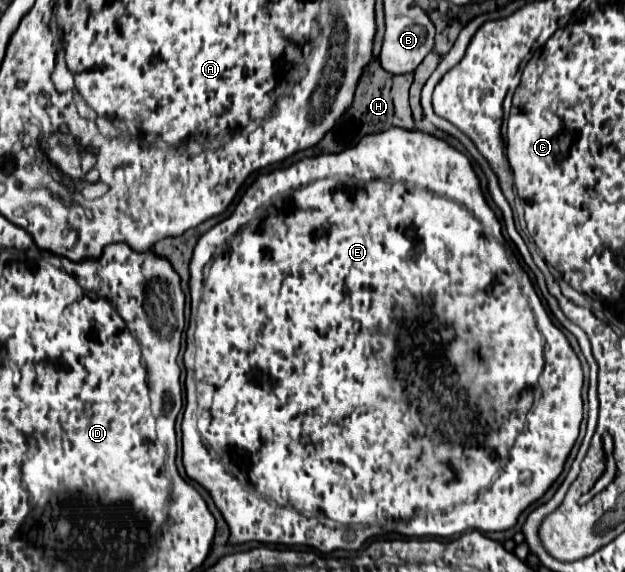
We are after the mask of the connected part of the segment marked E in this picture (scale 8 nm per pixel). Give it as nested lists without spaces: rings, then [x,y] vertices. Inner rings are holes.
[[[389,128],[385,132],[365,136],[357,146],[349,150],[304,158],[291,166],[258,176],[241,196],[235,212],[199,238],[193,250],[189,272],[191,317],[186,330],[187,404],[181,424],[183,464],[187,476],[209,490],[225,522],[229,524],[233,542],[243,544],[255,540],[263,544],[311,546],[319,552],[333,552],[357,550],[367,538],[391,532],[408,538],[444,539],[463,534],[467,530],[507,530],[517,522],[519,514],[531,502],[539,500],[561,474],[565,458],[569,456],[577,440],[579,424],[583,419],[581,362],[565,334],[551,322],[527,272],[504,238],[501,225],[493,210],[487,206],[479,188],[479,180],[471,168],[469,158],[451,148],[447,142],[419,130]],[[331,174],[349,176],[355,180],[329,178]],[[377,178],[401,180],[405,184],[381,182]],[[212,258],[209,274],[205,278],[203,268]],[[193,358],[199,360],[195,368],[197,396],[193,388]]]

